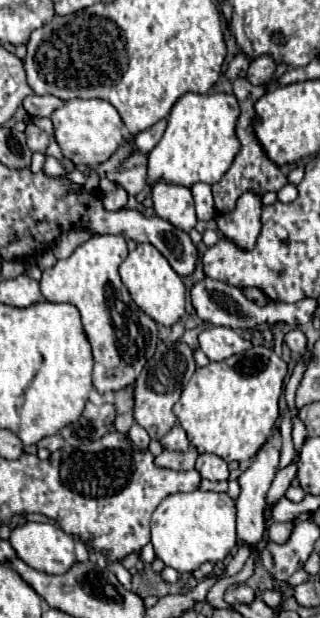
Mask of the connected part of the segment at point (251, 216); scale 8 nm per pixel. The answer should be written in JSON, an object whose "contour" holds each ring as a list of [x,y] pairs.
{"contour":[[[248,191],[238,199],[234,211],[216,217],[218,231],[236,247],[252,249],[260,233],[260,213],[260,197]]]}

